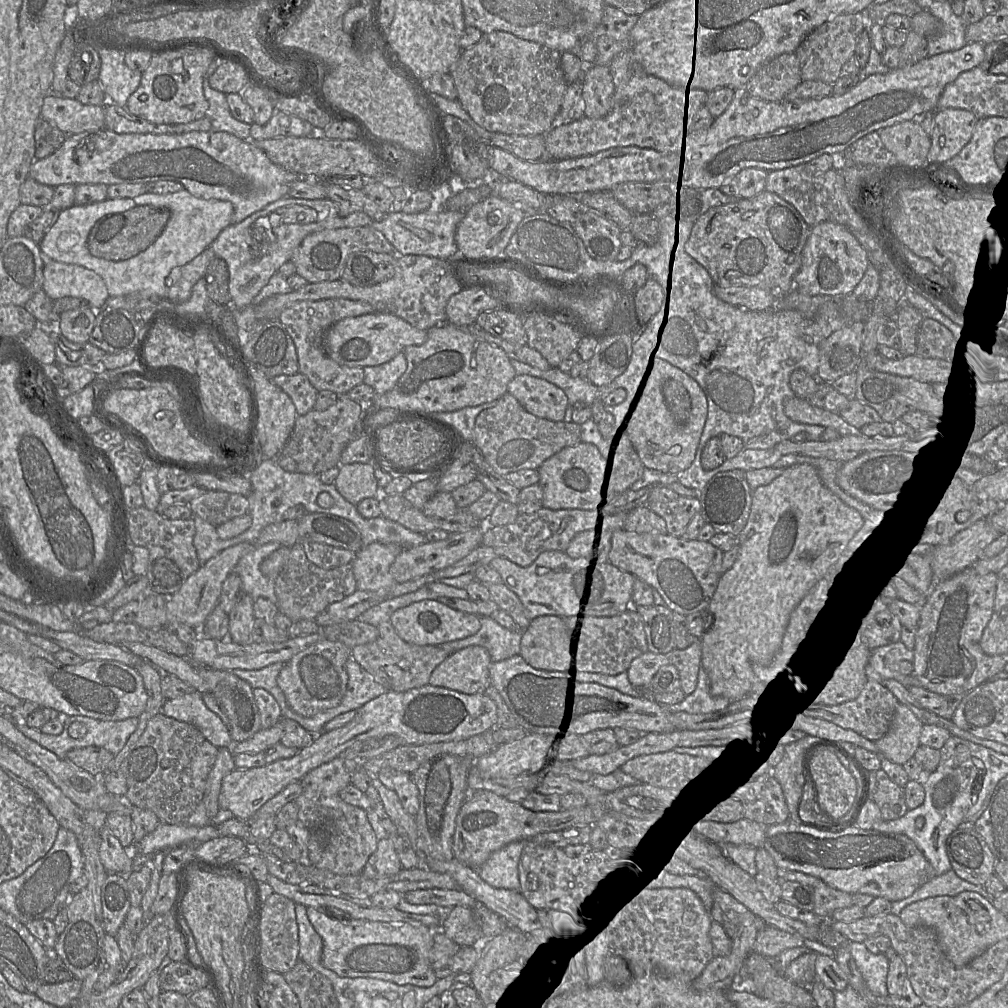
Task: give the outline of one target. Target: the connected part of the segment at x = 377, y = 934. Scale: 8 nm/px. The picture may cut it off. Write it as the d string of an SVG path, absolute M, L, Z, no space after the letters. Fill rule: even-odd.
M307 907L307 916L323 940L322 965L341 977L374 978L415 987L429 987L437 979L429 964L433 928L405 921L338 919L314 907Z

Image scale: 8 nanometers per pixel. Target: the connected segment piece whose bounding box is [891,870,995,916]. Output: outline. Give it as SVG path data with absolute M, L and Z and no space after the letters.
M949 870L940 876L931 878L928 882L923 884L911 896L902 900L891 902L891 913L899 916L900 912L909 904L924 900L935 896L955 896L963 891L974 891L981 893L987 899L994 899L995 896L990 895L984 886L973 884L960 878L953 870Z

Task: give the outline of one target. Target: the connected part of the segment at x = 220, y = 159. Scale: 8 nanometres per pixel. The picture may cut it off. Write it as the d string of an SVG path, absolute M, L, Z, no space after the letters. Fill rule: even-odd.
M85 131L79 134L74 135L67 135L66 140L61 145L61 147L56 150L50 156L35 160L31 165L29 177L33 178L34 180L38 181L41 184L45 184L56 188L59 185L63 184L98 184L102 183L105 185L112 185L112 184L121 184L121 183L144 183L148 184L150 182L156 182L159 180L167 180L167 181L176 181L181 183L184 188L191 193L193 196L203 199L218 199L229 201L233 204L234 212L232 215L231 223L237 224L243 221L245 218L250 216L251 214L262 210L267 205L272 202L275 202L283 197L288 196L288 191L290 184L296 180L297 178L302 178L296 175L295 173L273 163L267 155L258 148L252 140L243 140L231 133L228 132L213 132L213 131L191 131L182 134L132 134L132 133L122 133L118 134L112 131L112 136L94 136L94 133L97 131Z

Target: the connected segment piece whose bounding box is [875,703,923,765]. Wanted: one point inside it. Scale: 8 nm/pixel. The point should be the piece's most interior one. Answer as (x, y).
(899, 744)

